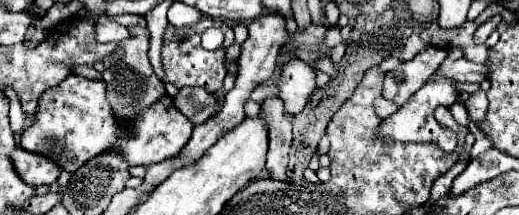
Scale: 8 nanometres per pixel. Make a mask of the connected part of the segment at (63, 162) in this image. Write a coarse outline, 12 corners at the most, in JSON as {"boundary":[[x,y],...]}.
{"boundary":[[70,75],[40,95],[20,147],[76,173],[178,155],[194,125],[160,97],[124,125],[104,81]]}

